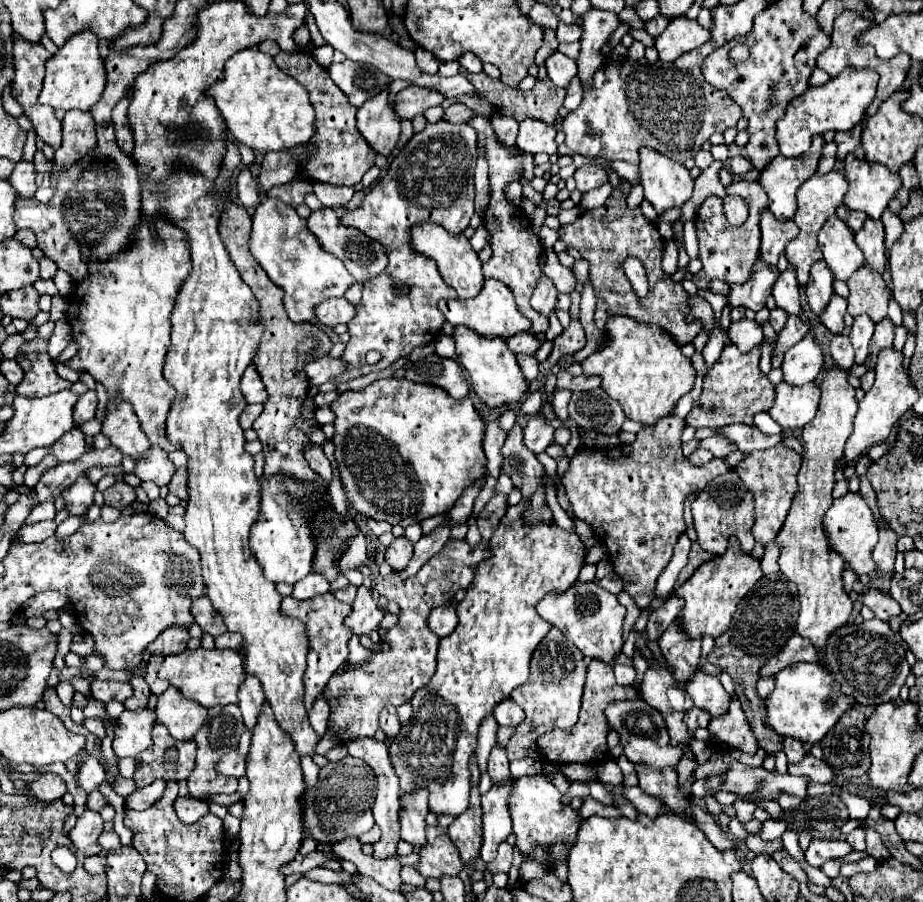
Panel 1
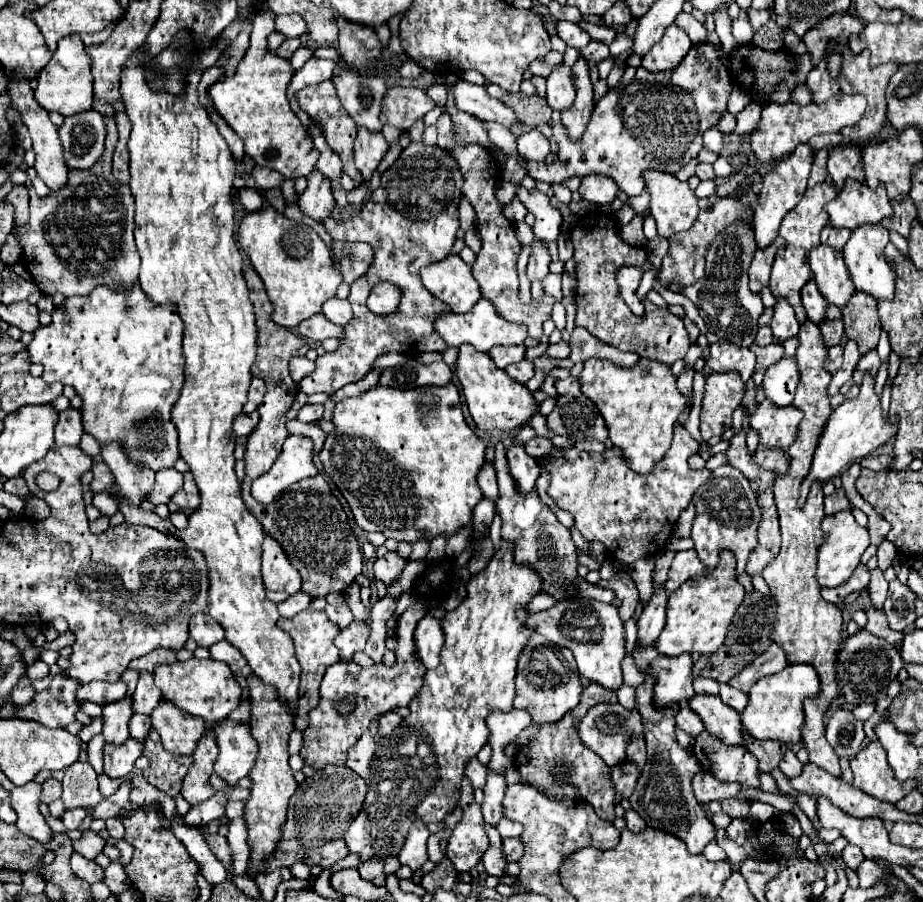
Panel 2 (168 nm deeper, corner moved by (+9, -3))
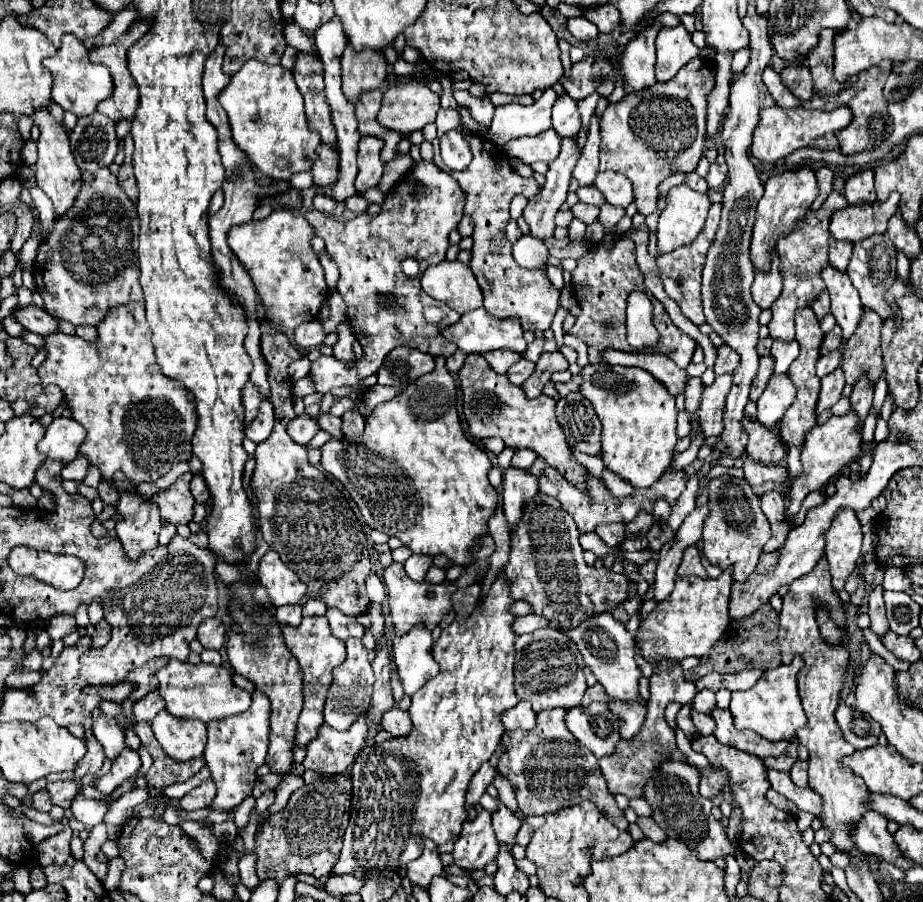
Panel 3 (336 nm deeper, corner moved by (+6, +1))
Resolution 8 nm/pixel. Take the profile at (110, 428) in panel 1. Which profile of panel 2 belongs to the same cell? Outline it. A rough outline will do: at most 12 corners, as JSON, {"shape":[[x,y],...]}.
{"shape":[[119,440],[101,446],[117,492],[141,504],[155,472],[129,460]]}

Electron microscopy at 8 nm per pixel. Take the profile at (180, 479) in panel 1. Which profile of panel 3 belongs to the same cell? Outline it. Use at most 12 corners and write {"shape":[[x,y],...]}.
{"shape":[[194,476],[190,490],[198,504],[210,498],[202,476]]}

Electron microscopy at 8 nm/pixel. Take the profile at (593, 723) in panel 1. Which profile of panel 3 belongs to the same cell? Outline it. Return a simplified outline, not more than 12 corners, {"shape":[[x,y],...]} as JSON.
{"shape":[[564,710],[502,736],[496,772],[520,810],[552,814],[590,800],[628,820],[598,758],[566,728]]}

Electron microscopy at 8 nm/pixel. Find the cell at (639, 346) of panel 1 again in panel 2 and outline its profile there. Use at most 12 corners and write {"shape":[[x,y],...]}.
{"shape":[[585,362],[595,402],[635,472],[665,456],[685,396],[669,366]]}

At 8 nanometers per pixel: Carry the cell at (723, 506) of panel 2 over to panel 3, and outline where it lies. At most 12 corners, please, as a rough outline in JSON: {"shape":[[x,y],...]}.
{"shape":[[712,478],[704,520],[710,564],[756,568],[770,524],[744,478]]}

